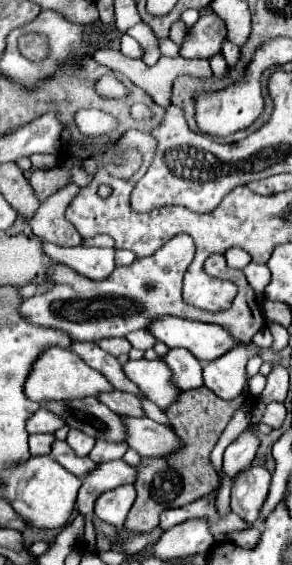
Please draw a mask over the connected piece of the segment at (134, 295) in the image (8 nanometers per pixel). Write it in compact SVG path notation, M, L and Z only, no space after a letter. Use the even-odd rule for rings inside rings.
M178 235L172 241L168 241L160 251L146 259L136 259L128 267L116 267L108 279L92 281L84 275L76 273L74 269L68 269L62 263L54 263L48 267L48 289L22 301L18 307L20 317L32 325L58 329L70 335L76 341L98 341L104 337L124 337L130 331L144 329L150 319L160 315L176 315L192 321L204 321L204 323L216 323L224 325L228 333L240 341L250 343L252 337L266 325L262 321L260 307L256 303L256 295L252 293L252 287L248 285L242 271L230 269L226 265L224 255L212 255L206 261L206 273L210 277L228 279L234 285L238 285L238 295L228 311L210 313L196 307L190 307L182 301L182 277L188 271L188 265L194 259L194 243L188 235Z

